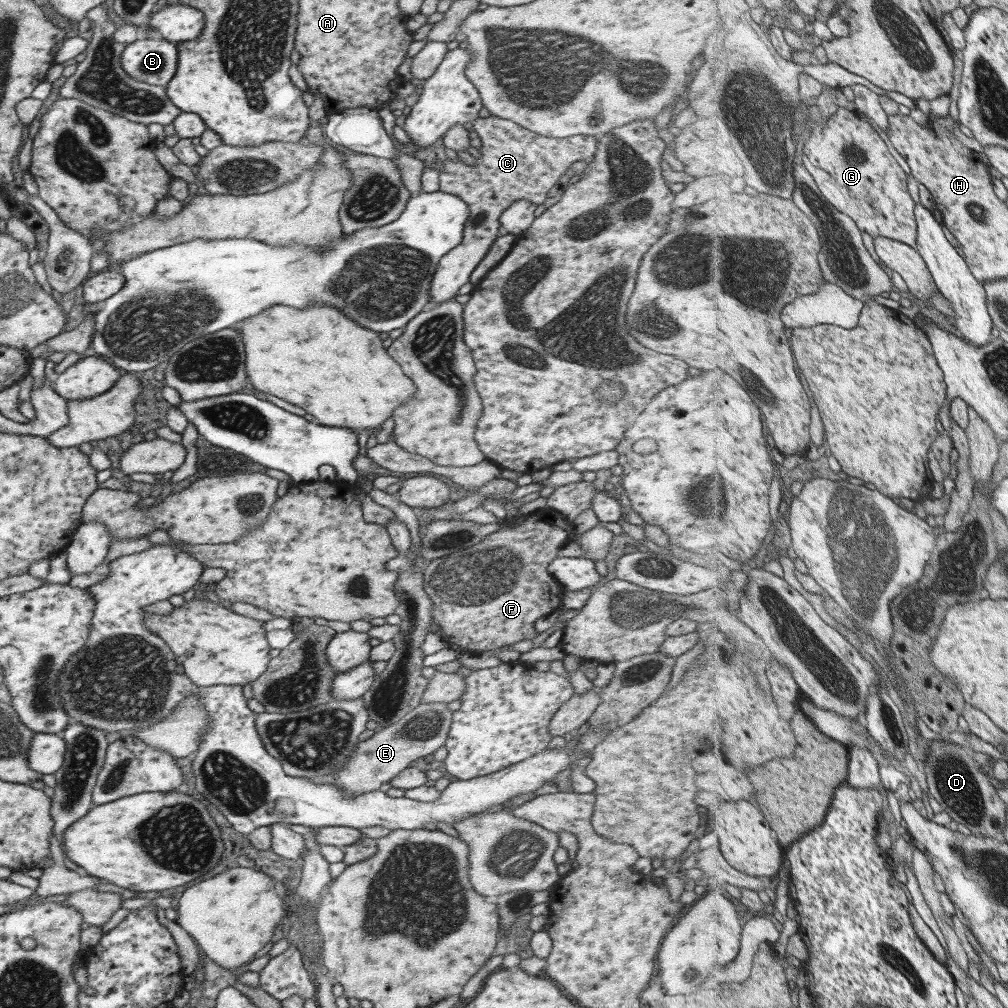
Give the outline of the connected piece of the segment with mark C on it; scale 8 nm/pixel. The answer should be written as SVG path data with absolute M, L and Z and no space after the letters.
M490 115L489 117L477 117L472 122L472 130L477 133L481 145L479 154L481 157L476 160L474 167L468 167L461 161L451 161L447 159L443 165L438 168L438 190L458 196L465 204L469 211L464 229L462 230L462 239L457 246L454 246L447 254L444 254L438 260L435 274L429 287L428 307L444 301L453 299L457 295L457 290L469 281L471 272L477 266L477 263L483 258L487 250L499 232L498 216L503 209L511 204L514 200L525 199L534 205L542 204L547 194L547 190L557 182L561 174L569 168L570 164L577 160L588 161L596 151L596 138L594 136L573 135L546 137L535 132L531 132L514 122L497 118Z

